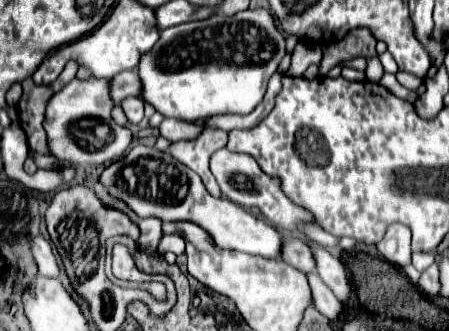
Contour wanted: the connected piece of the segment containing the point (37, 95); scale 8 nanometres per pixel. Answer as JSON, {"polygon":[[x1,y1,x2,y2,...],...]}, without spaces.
{"polygon":[[70,60,66,64,66,68,62,70,62,74,56,78,56,82,48,84,48,86,38,86,32,82,32,78,26,78,22,82,24,86,24,94,22,100,18,102,18,112,20,112,20,126,28,136,28,144,34,152,50,156,50,148,48,148,48,138,46,138,46,130,44,130,44,112,46,112,46,104,48,100,62,90,72,78,76,78,78,72,78,64,74,60]]}

